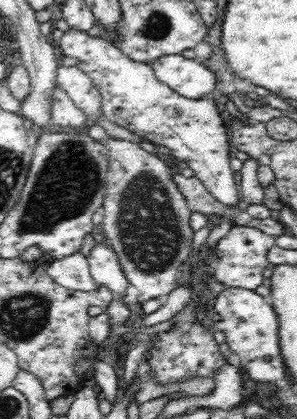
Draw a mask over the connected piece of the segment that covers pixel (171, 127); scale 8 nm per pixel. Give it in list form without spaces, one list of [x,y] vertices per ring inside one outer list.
[[[70,26],[58,42],[62,56],[75,58],[75,66],[100,90],[100,112],[105,120],[127,128],[153,145],[166,146],[177,162],[189,165],[195,177],[219,203],[226,207],[237,204],[237,186],[229,160],[232,145],[213,98],[181,96],[155,76],[150,64],[130,59],[119,46],[87,31]]]

